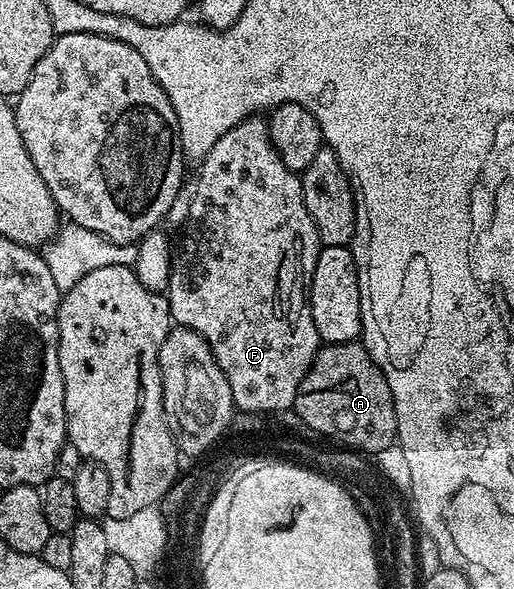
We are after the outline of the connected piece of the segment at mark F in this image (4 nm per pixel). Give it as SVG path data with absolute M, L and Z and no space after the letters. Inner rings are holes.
M254 115L245 118L227 135L207 151L207 155L199 163L201 169L197 173L197 185L193 189L193 202L189 208L189 219L183 226L185 238L181 246L176 246L175 256L170 267L170 279L167 288L169 299L170 318L180 328L195 331L211 347L227 383L231 387L234 406L245 413L281 413L284 409L294 408L297 392L302 379L313 365L313 358L317 355L319 338L317 328L313 322L313 316L309 310L309 281L317 266L317 254L319 252L319 238L317 228L307 211L307 203L303 199L303 187L300 176L294 170L288 169L283 159L275 151L275 147L269 141L269 122L264 116Z

